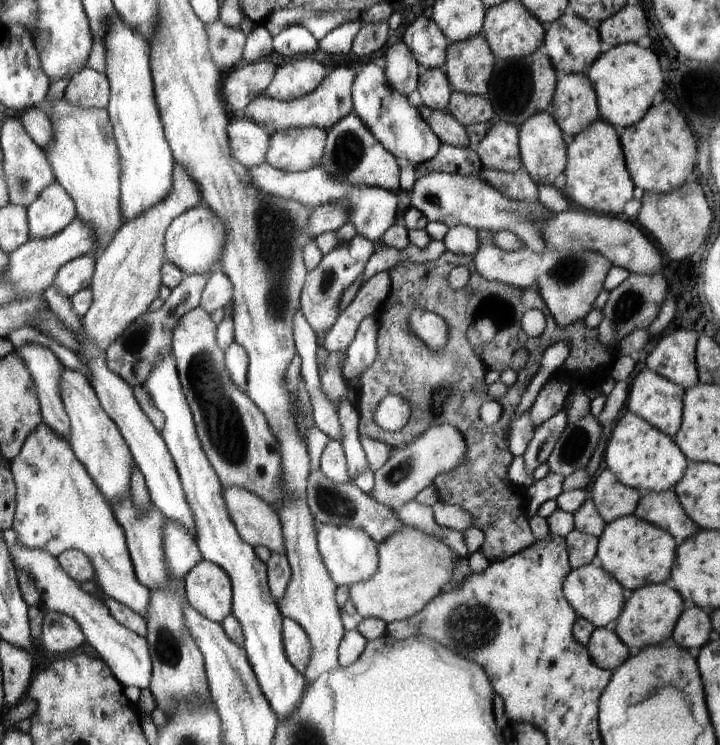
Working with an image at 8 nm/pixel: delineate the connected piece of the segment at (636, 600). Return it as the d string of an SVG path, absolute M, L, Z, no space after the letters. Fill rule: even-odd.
M670 583L647 584L628 593L613 629L628 649L662 645L673 636L676 621L685 604L679 592Z

